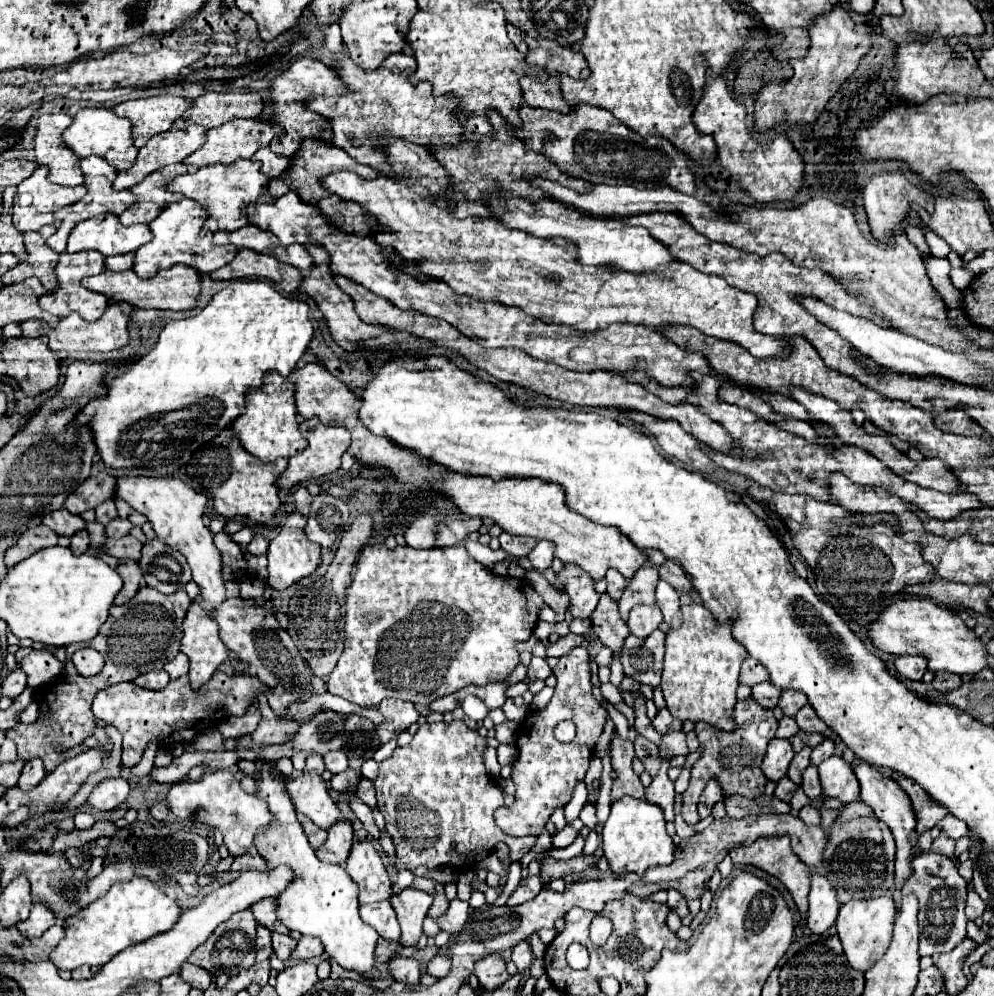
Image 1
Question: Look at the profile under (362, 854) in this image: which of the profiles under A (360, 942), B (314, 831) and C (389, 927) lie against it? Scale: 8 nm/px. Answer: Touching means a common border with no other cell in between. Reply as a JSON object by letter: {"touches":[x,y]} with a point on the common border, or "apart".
{"A":{"touches":[354,883]},"B":"apart","C":{"touches":[374,902]}}

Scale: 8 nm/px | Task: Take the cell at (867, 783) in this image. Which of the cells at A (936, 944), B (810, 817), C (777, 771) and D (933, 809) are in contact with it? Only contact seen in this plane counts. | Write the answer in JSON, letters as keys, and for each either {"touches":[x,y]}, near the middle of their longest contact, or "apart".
{"A":{"touches":[908,876]},"B":"apart","C":"apart","D":{"touches":[909,798]}}

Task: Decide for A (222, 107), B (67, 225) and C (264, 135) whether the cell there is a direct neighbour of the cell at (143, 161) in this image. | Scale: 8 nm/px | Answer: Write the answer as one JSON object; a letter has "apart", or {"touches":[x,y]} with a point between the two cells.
{"A":{"touches":[188,126]},"B":{"touches":[113,183]},"C":{"touches":[198,148]}}

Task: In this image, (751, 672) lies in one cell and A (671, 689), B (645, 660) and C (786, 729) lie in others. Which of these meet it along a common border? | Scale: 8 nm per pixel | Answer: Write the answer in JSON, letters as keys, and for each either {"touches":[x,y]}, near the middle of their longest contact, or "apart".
{"A":{"touches":[739,669]},"B":"apart","C":"apart"}

